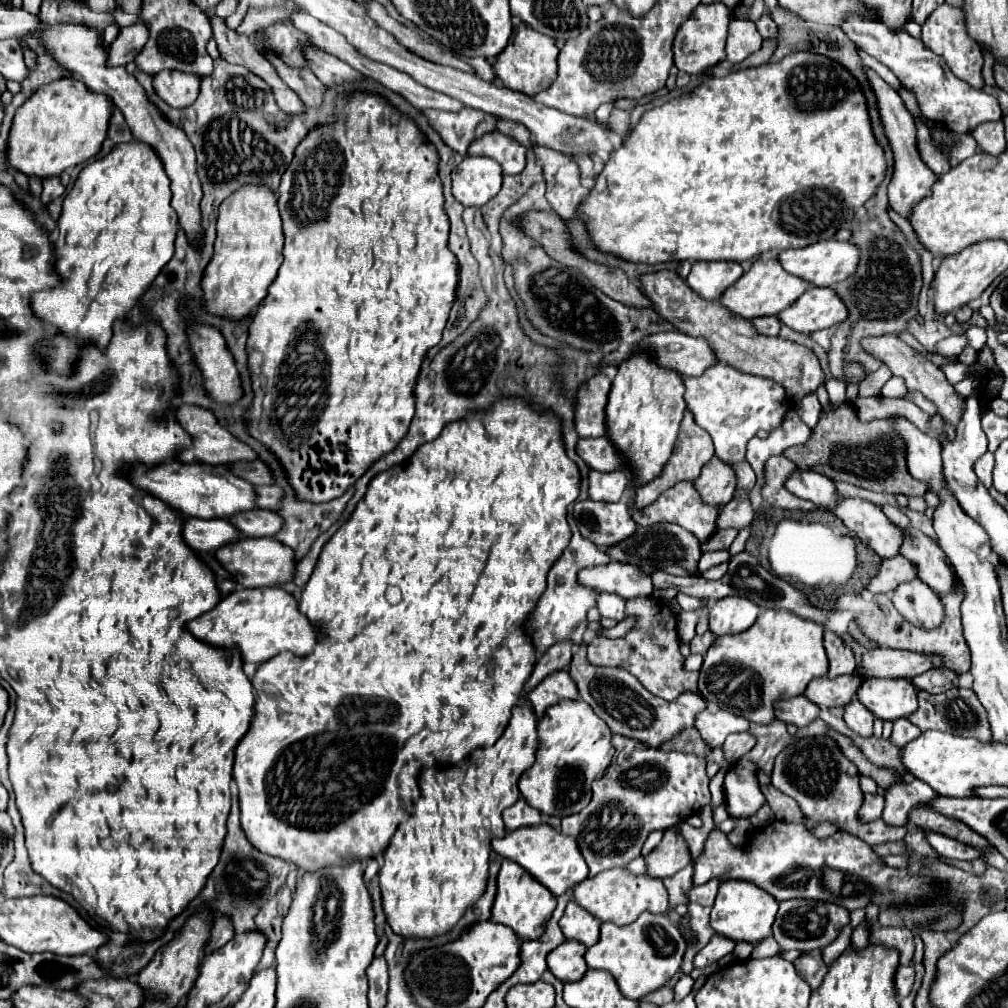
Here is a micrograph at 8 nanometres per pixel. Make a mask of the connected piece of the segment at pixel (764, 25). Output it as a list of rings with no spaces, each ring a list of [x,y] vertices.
[[[764,13],[764,15],[756,21],[756,27],[758,27],[762,39],[776,39],[776,35],[778,35],[778,27],[776,27],[776,23],[772,21],[772,17],[770,17],[768,13]]]

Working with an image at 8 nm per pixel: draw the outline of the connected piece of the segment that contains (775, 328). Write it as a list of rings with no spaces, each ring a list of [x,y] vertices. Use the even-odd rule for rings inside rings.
[[[756,317],[752,319],[752,325],[760,335],[766,335],[766,337],[776,337],[780,331],[780,321],[776,317]]]

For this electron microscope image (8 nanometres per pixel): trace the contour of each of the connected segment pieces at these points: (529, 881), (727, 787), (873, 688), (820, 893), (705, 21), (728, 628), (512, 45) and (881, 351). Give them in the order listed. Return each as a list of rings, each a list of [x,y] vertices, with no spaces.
[[[504,859],[502,869],[498,873],[498,895],[492,907],[492,921],[508,925],[516,931],[520,939],[536,939],[544,933],[544,927],[548,919],[552,917],[552,911],[556,909],[556,897],[548,893],[544,885],[540,885],[530,873],[526,873],[520,865],[514,861]]]
[[[740,759],[724,777],[724,797],[730,817],[752,817],[766,801],[760,793],[754,763]]]
[[[868,679],[858,689],[860,703],[884,721],[908,717],[918,709],[918,689],[910,679]]]
[[[774,821],[752,833],[750,843],[744,849],[732,847],[722,831],[712,831],[704,853],[694,863],[694,885],[702,885],[718,875],[724,875],[724,879],[752,881],[776,901],[800,897],[836,903],[848,911],[864,909],[868,903],[876,903],[880,909],[912,909],[942,897],[940,879],[928,875],[900,875],[898,869],[888,865],[882,867],[882,859],[858,837],[834,833],[826,839],[818,839],[808,833],[804,825],[784,821]]]
[[[712,3],[712,5],[698,5],[690,17],[682,23],[682,27],[676,33],[674,39],[674,63],[680,71],[686,73],[702,73],[716,63],[726,59],[726,35],[728,35],[728,23],[730,23],[730,11],[724,3]]]
[[[724,597],[716,601],[710,609],[710,631],[714,635],[742,633],[752,627],[758,611],[758,605],[748,601],[746,597]]]
[[[520,23],[514,29],[514,35],[510,37],[504,53],[498,55],[494,71],[496,71],[498,79],[508,89],[520,91],[526,95],[536,95],[536,93],[548,89],[548,85],[552,85],[552,81],[556,79],[556,75],[558,75],[558,53],[560,53],[560,49],[556,47],[556,41],[552,37],[534,31],[526,23]]]
[[[880,335],[880,337],[866,337],[860,341],[862,349],[866,353],[870,353],[872,357],[880,359],[884,365],[888,365],[888,369],[892,371],[892,375],[898,375],[906,381],[906,387],[910,391],[920,391],[926,399],[930,399],[936,407],[938,407],[938,413],[948,421],[952,423],[954,427],[958,425],[962,413],[964,413],[964,397],[960,397],[954,387],[948,383],[948,379],[944,377],[944,373],[928,359],[924,357],[920,351],[908,347],[904,341],[900,341],[896,335]]]

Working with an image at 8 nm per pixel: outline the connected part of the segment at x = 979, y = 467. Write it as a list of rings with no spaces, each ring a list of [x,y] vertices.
[[[990,451],[984,453],[984,455],[974,463],[974,473],[976,473],[976,477],[978,477],[986,487],[992,485],[992,469],[994,469],[994,455],[992,455]]]

